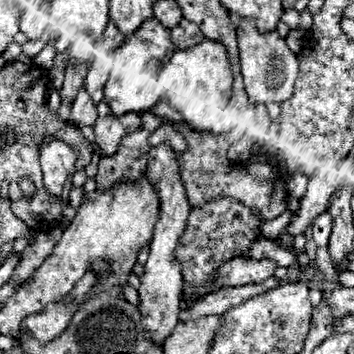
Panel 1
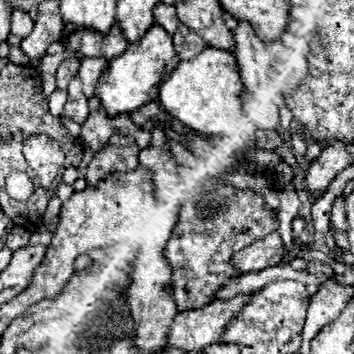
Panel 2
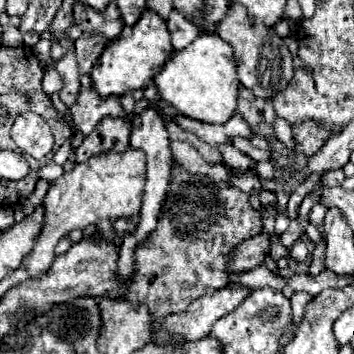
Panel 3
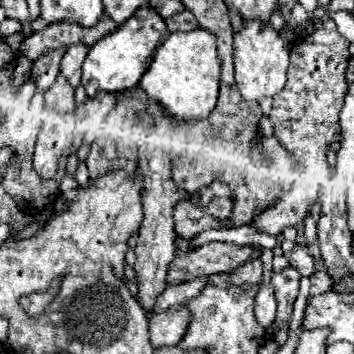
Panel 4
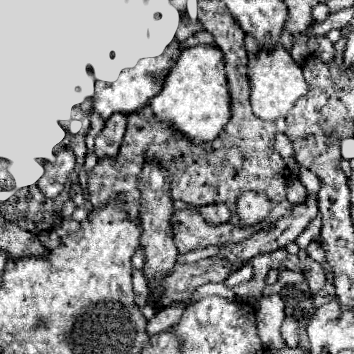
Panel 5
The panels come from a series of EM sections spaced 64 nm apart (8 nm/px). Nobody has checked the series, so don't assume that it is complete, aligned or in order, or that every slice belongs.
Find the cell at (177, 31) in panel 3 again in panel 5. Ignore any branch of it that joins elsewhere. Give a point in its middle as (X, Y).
(203, 38)

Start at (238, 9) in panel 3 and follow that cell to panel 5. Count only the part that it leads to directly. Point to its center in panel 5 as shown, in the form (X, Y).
(277, 82)

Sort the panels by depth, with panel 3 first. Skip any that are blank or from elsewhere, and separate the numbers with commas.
3, 2, 1, 4, 5

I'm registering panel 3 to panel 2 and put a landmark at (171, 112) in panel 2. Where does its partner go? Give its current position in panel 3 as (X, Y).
(162, 100)

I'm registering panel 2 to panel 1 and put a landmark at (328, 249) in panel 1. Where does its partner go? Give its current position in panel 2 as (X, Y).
(326, 240)

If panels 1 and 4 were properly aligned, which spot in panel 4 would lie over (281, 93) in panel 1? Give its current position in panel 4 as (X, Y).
(273, 82)

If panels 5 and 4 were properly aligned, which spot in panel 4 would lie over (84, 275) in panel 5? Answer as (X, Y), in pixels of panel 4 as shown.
(79, 258)

